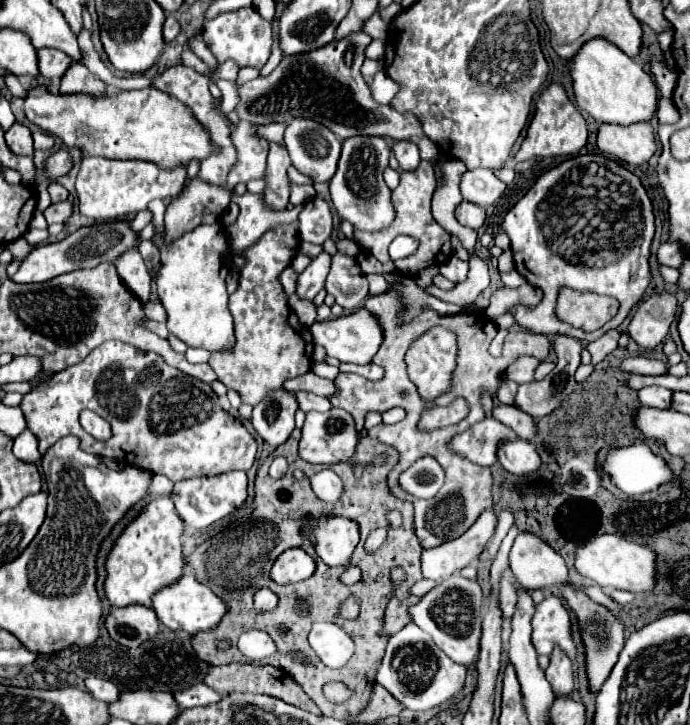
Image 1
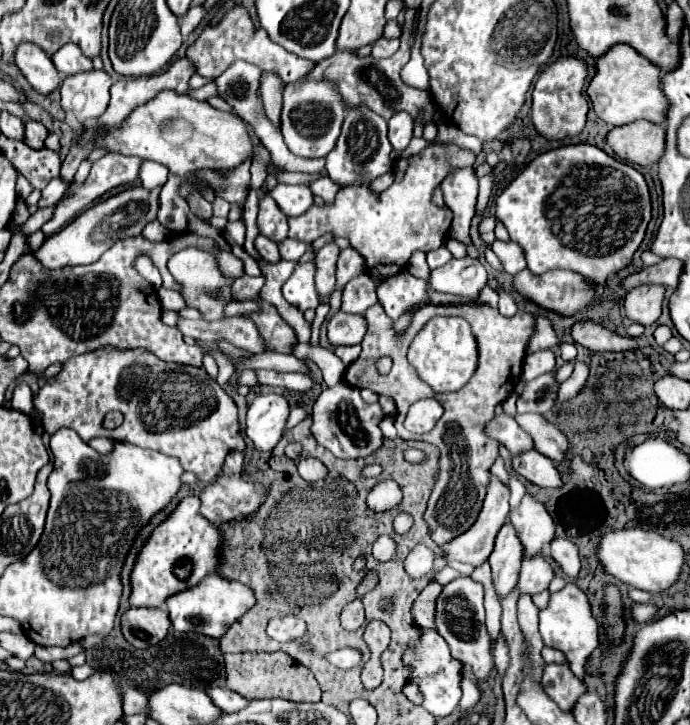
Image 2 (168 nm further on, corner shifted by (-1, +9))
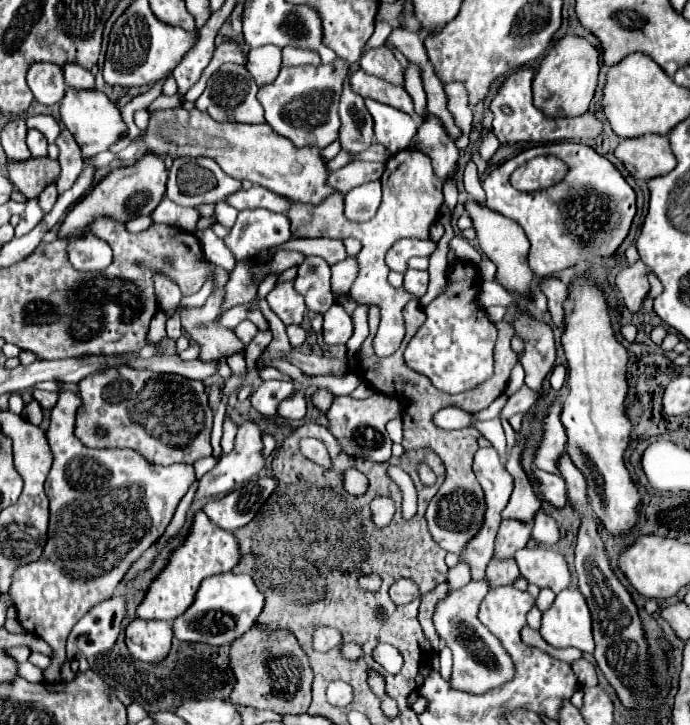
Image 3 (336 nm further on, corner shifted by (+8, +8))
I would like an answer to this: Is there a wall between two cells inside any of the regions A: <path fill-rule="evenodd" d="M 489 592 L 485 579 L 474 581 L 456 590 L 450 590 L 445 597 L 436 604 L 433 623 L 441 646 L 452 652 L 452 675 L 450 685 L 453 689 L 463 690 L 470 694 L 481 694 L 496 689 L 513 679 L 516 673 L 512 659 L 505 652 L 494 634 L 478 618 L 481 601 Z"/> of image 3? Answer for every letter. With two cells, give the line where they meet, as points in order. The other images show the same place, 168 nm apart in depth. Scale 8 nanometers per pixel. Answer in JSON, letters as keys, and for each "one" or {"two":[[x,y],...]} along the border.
{"A":"one"}

